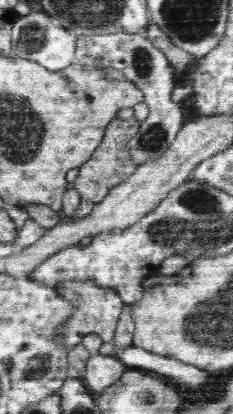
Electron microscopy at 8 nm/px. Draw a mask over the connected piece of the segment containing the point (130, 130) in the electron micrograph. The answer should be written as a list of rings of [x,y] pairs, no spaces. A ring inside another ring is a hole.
[[[116,117],[110,122],[101,145],[84,164],[79,166],[78,176],[72,183],[74,189],[80,194],[81,200],[100,202],[112,187],[124,182],[136,170],[136,163],[130,159],[130,153],[128,153],[128,142],[130,138],[137,135],[140,126],[140,121],[135,117],[128,120]]]

